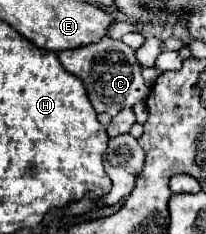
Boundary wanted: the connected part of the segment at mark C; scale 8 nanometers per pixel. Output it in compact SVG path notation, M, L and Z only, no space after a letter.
M103 39L101 43L89 47L61 51L59 61L67 73L79 77L85 83L89 101L97 113L109 113L115 117L121 109L143 103L149 95L149 89L141 77L141 65L137 63L135 53L123 41Z

